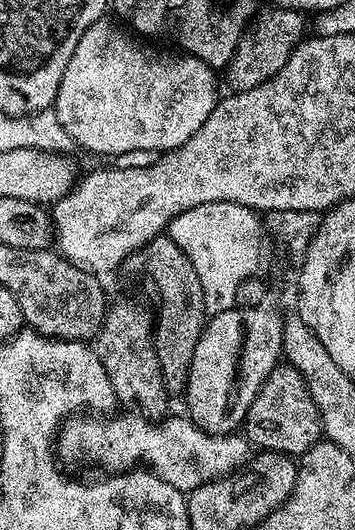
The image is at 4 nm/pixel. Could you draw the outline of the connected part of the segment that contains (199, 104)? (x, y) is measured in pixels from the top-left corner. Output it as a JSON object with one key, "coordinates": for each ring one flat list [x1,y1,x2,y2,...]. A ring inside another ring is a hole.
{"coordinates":[[108,20,96,21,85,31,82,39,78,39,78,47,74,47,74,55,70,55,70,63,66,63,66,71,62,71,62,83,58,83,54,106,57,123,68,132,70,140,77,141,92,153,105,153,109,159,126,151,150,151,160,155,178,148,198,131,198,127,202,127,202,123,206,123,210,111,216,106,217,74,197,57,175,52,159,53,115,20]]}

